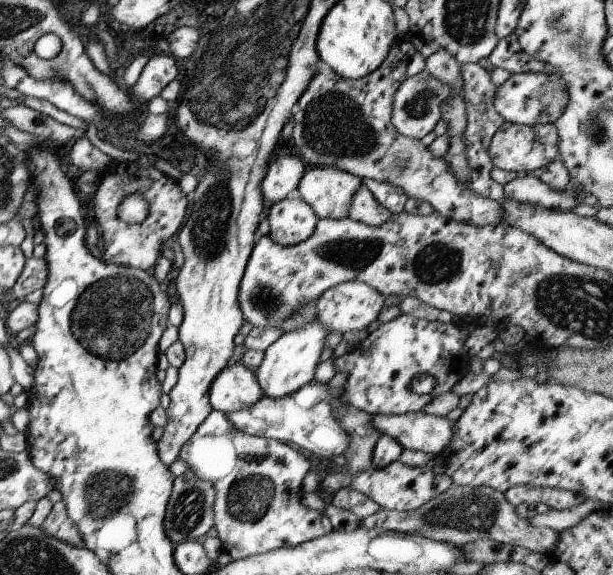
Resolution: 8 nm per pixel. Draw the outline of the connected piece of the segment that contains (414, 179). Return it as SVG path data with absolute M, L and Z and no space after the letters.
M394 43L382 63L380 69L376 69L374 73L358 79L358 81L350 81L350 79L342 79L340 75L336 75L330 67L326 67L326 63L318 61L316 67L316 75L312 77L308 89L304 91L304 95L296 101L296 105L292 107L292 145L298 149L298 157L302 161L306 161L308 165L316 165L316 167L332 167L344 173L350 173L354 177L360 179L374 179L378 183L388 183L394 187L400 187L400 191L404 191L408 195L408 199L420 199L432 205L432 209L440 215L444 215L450 221L462 223L462 225L472 225L472 227L498 227L504 225L502 221L502 203L492 201L492 199L482 199L478 197L472 189L470 183L464 185L460 181L456 181L456 177L450 173L448 165L442 159L434 159L426 149L422 147L420 141L410 139L410 137L402 137L394 125L392 125L392 101L394 95L398 91L398 87L402 85L402 81L406 81L406 65L408 65L410 57L404 55L398 45Z

